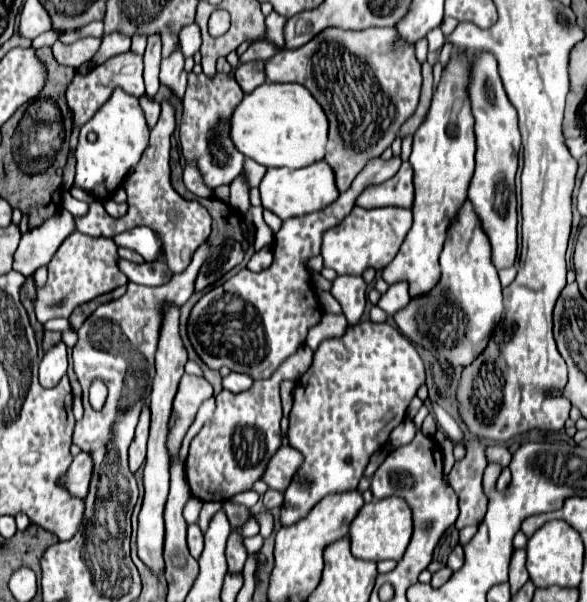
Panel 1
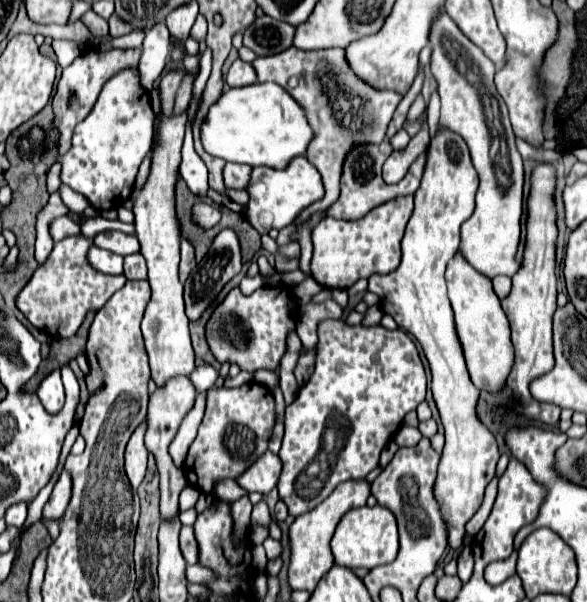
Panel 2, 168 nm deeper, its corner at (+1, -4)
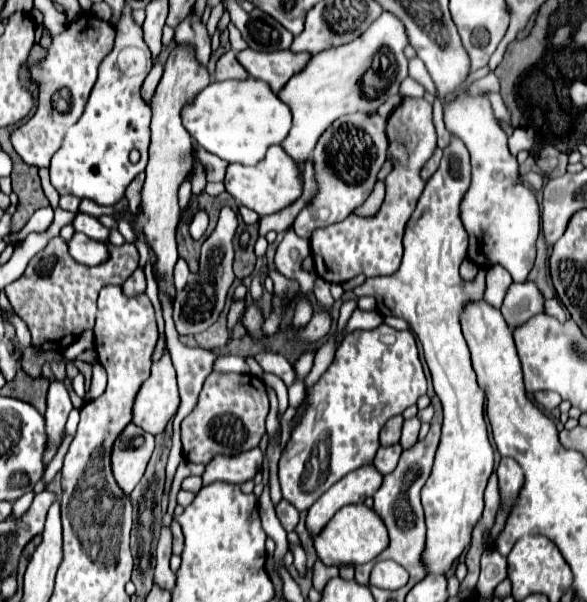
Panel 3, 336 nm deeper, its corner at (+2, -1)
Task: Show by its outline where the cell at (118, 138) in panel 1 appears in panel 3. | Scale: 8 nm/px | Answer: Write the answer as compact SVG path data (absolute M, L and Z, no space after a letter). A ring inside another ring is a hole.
M129 5L123 7L121 17L117 21L117 37L113 51L101 61L99 65L99 77L97 85L93 87L93 93L89 95L89 101L85 105L85 113L81 119L69 127L61 149L51 159L51 185L59 191L59 195L75 195L79 199L87 197L95 201L97 205L115 205L125 197L127 185L133 181L133 177L141 171L145 171L147 165L147 149L149 149L149 121L151 121L151 109L141 99L141 85L153 65L153 57L149 53L149 47L143 39L141 25L135 23Z

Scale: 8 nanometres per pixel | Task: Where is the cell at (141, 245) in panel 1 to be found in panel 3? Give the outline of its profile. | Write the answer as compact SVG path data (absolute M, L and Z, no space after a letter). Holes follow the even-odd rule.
M81 211L75 213L73 229L85 233L87 237L91 237L95 241L107 241L107 237L109 237L109 231L99 223L99 219L95 219L95 217L87 215L87 213L81 213Z

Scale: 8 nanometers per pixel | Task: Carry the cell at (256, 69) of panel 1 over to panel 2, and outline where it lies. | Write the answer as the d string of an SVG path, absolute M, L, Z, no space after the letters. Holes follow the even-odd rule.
M240 58L230 66L224 82L230 86L230 88L240 88L240 86L250 86L256 80L256 72L254 72L254 66L248 64L248 62L242 62Z

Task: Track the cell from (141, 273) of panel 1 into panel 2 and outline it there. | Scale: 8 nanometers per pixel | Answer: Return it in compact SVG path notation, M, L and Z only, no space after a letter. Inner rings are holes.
M92 246L88 252L88 260L96 270L100 270L104 274L124 274L124 268L122 268L124 258L118 254L112 254L112 252L106 252L102 248Z

